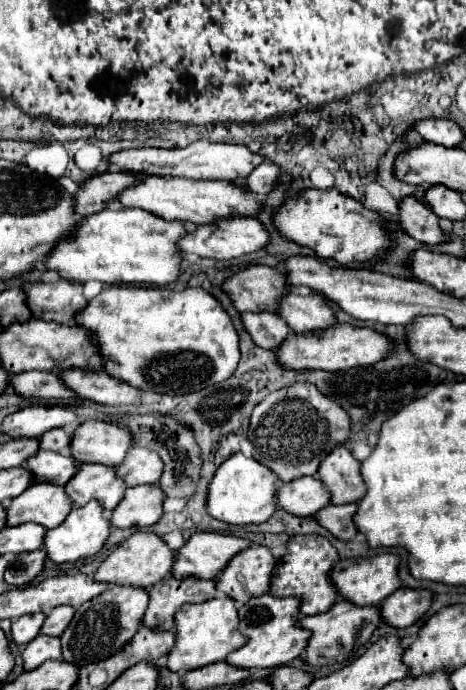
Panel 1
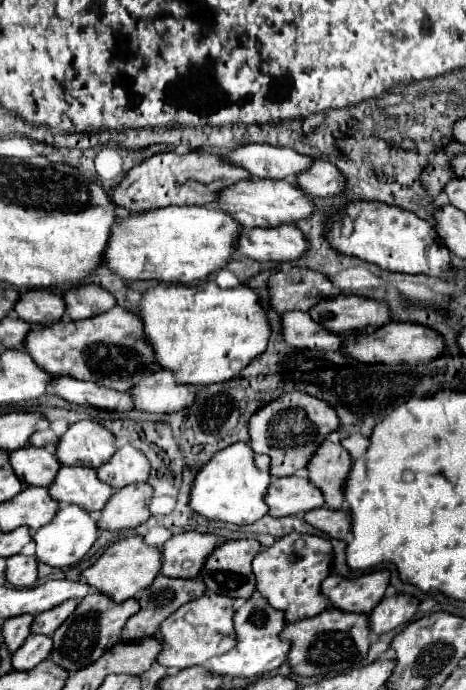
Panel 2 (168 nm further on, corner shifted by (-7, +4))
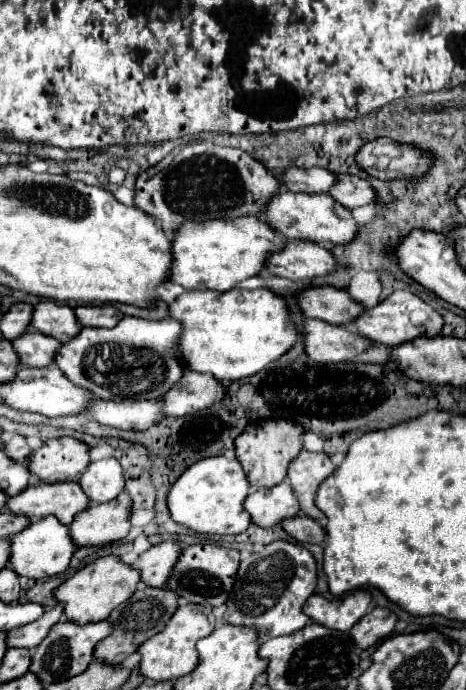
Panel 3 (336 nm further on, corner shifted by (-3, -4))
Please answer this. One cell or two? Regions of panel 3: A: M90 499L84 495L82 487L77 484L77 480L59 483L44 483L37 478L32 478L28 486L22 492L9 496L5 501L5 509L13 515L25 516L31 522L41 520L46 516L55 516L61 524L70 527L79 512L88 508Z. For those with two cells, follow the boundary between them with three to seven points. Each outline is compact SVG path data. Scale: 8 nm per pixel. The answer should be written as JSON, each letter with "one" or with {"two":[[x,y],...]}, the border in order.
{"A":"one"}

